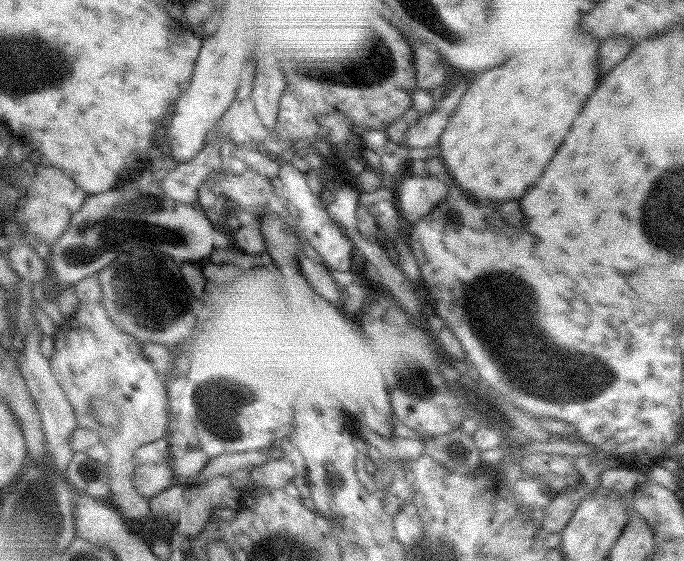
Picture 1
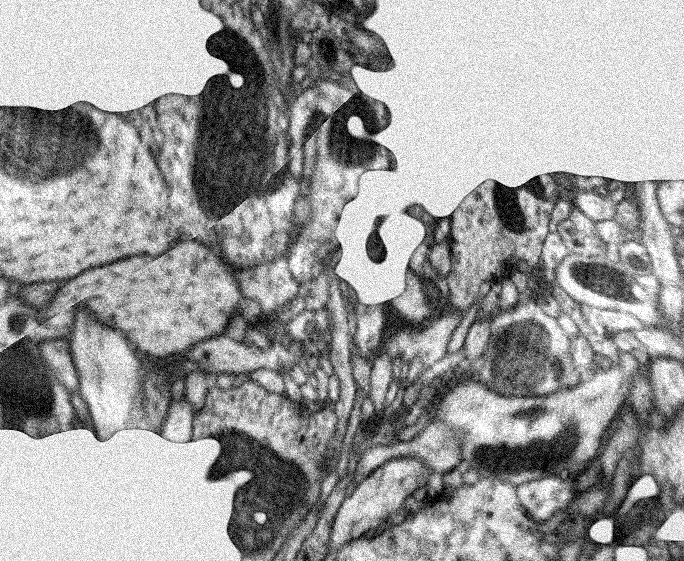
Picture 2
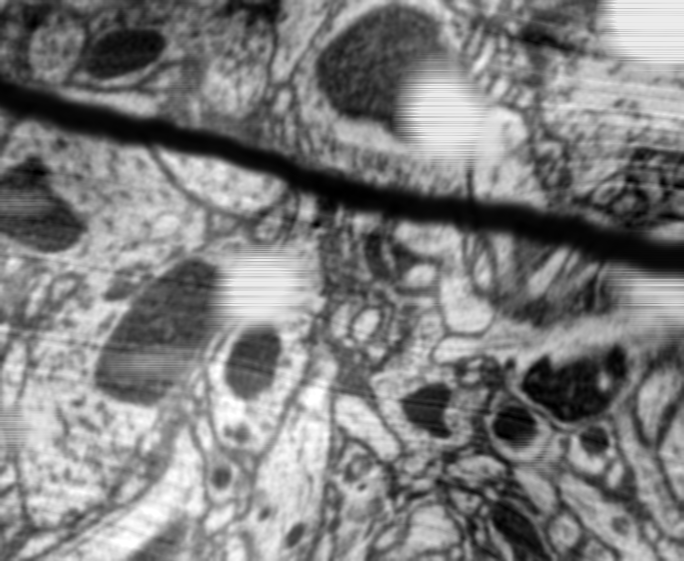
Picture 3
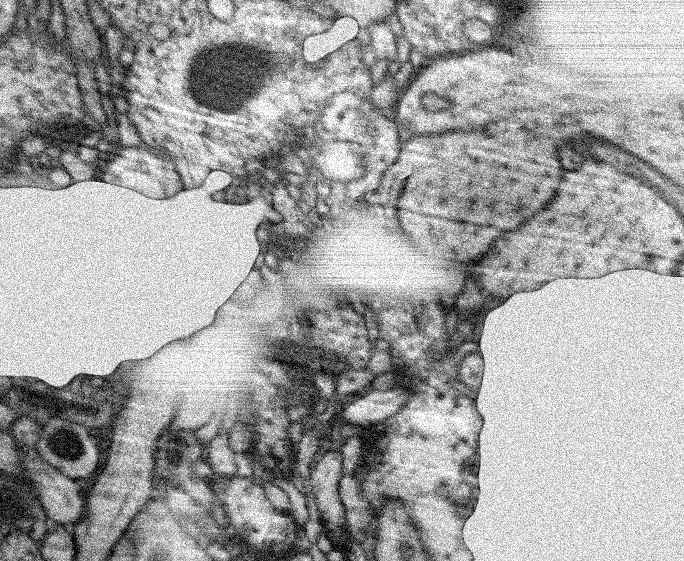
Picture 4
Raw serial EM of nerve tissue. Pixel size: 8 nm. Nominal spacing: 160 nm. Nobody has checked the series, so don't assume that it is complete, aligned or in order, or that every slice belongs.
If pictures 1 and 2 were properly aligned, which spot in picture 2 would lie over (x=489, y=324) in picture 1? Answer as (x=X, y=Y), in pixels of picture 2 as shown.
(x=239, y=171)

